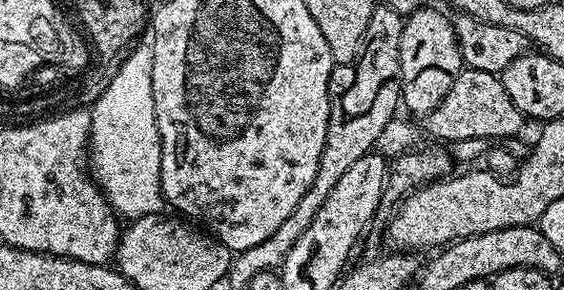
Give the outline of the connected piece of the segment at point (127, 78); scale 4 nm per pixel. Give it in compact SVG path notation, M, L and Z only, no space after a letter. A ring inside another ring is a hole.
M138 43L120 61L107 90L91 105L91 172L113 211L129 222L160 213L166 207L161 192L161 139L151 90L152 61L152 43Z

